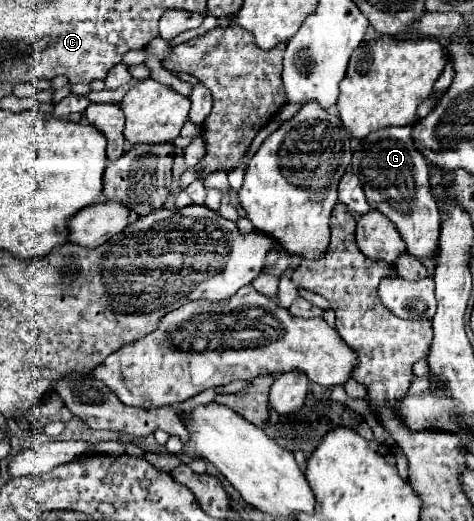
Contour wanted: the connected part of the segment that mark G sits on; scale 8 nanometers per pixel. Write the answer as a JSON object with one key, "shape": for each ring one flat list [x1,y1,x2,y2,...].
{"shape":[[386,127,362,141,354,141,352,173,360,179,368,205,396,225,408,251,414,257,432,259,438,249,440,217,428,181,428,159,416,149,412,127]]}

